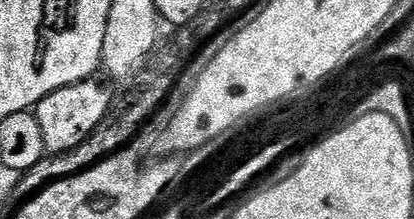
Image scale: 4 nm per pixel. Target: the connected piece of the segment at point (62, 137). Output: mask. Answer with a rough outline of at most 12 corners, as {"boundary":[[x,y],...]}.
{"boundary":[[102,76],[44,96],[32,112],[51,155],[88,140],[116,101]]}

